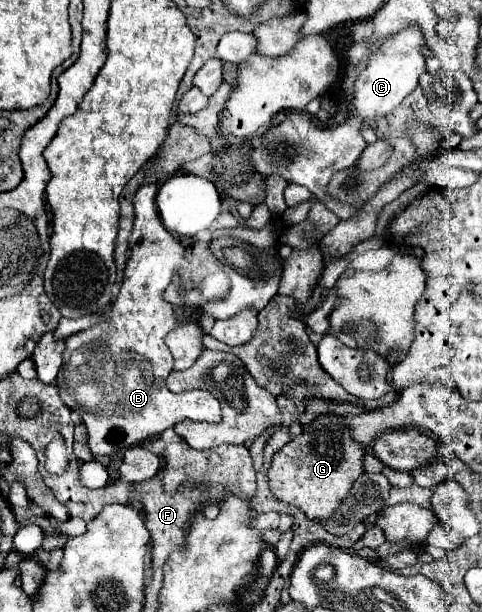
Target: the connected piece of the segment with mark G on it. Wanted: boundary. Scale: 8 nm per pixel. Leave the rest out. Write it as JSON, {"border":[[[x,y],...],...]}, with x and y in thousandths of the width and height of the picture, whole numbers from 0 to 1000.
{"border":[[[656,681],[618,717],[568,743],[556,766],[556,792],[568,812],[627,832],[647,851],[676,851],[705,828],[743,776],[755,773],[751,750],[755,730],[726,717],[726,704],[701,685]]]}

